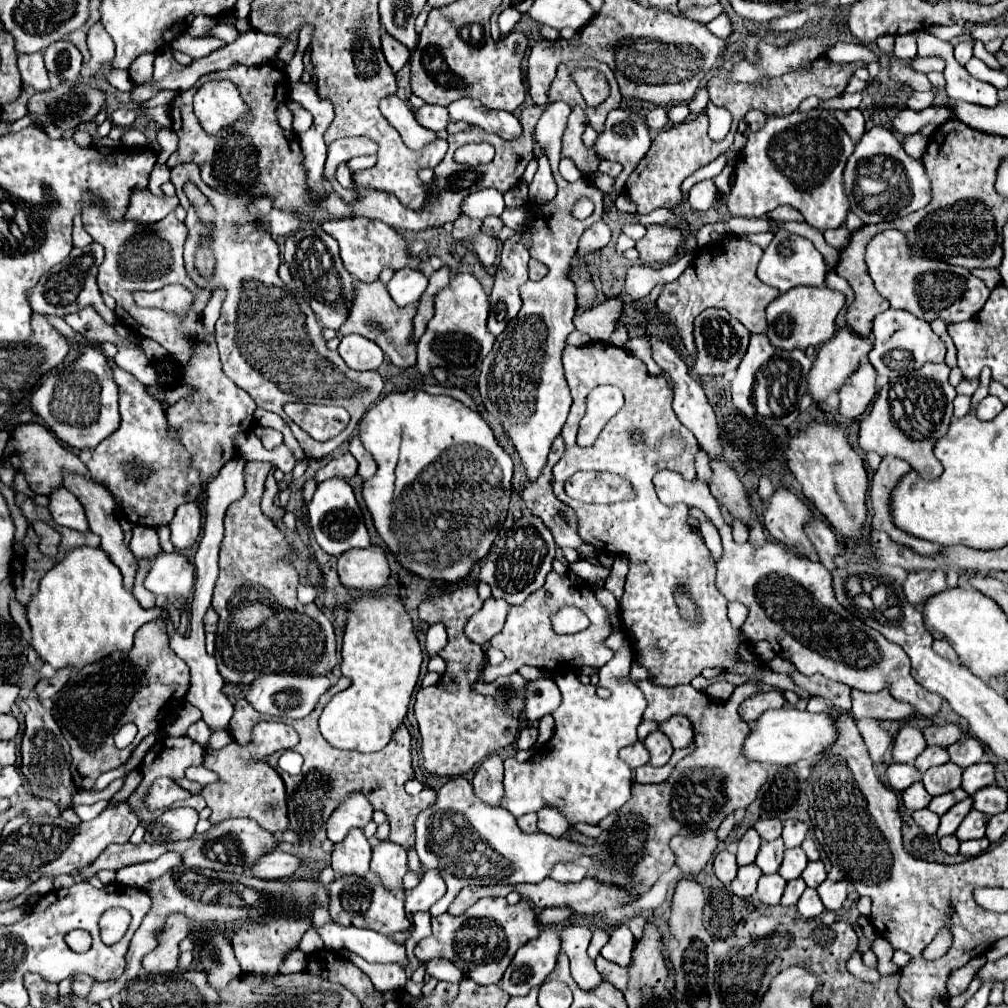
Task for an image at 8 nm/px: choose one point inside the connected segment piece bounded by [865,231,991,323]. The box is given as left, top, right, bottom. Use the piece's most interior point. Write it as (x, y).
(927, 288)

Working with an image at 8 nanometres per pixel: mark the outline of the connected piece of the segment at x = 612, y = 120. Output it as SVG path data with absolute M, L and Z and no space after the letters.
M619 107L619 109L615 109L615 111L609 113L607 123L605 123L605 131L603 131L603 135L599 135L599 139L597 139L597 143L595 143L593 149L603 159L607 159L607 161L619 161L623 165L623 173L615 179L615 191L613 191L613 195L605 195L605 209L609 209L613 205L615 197L623 193L627 177L631 175L631 171L635 169L635 165L645 157L645 153L649 151L649 147L651 147L651 135L649 135L649 127L645 123L645 117L641 113L637 113L633 109L627 109L627 107Z

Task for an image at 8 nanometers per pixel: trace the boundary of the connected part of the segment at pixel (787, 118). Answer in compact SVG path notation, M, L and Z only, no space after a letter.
M811 109L807 113L793 111L783 117L767 117L765 127L751 133L745 149L739 153L727 209L733 217L765 217L767 211L775 209L777 205L789 205L805 217L805 223L821 233L827 229L837 229L845 223L849 213L849 201L843 193L843 169L853 149L855 143L849 139L831 111Z

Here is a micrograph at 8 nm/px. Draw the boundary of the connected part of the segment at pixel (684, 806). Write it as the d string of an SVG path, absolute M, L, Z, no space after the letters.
M639 681L639 689L645 693L647 709L643 719L667 721L671 715L685 715L693 723L697 749L689 757L681 759L667 781L657 785L633 783L631 799L627 805L609 813L599 825L603 829L599 843L605 847L601 855L593 855L593 877L603 883L613 883L619 887L645 889L651 887L659 875L673 867L675 855L669 849L669 841L675 835L693 835L707 829L715 831L721 821L735 809L749 807L763 783L767 781L767 771L757 761L747 761L743 757L743 741L751 727L739 717L737 707L745 697L753 697L761 689L755 683L745 683L735 687L732 695L723 703L713 703L703 691L693 689L693 685L651 685L651 681Z

